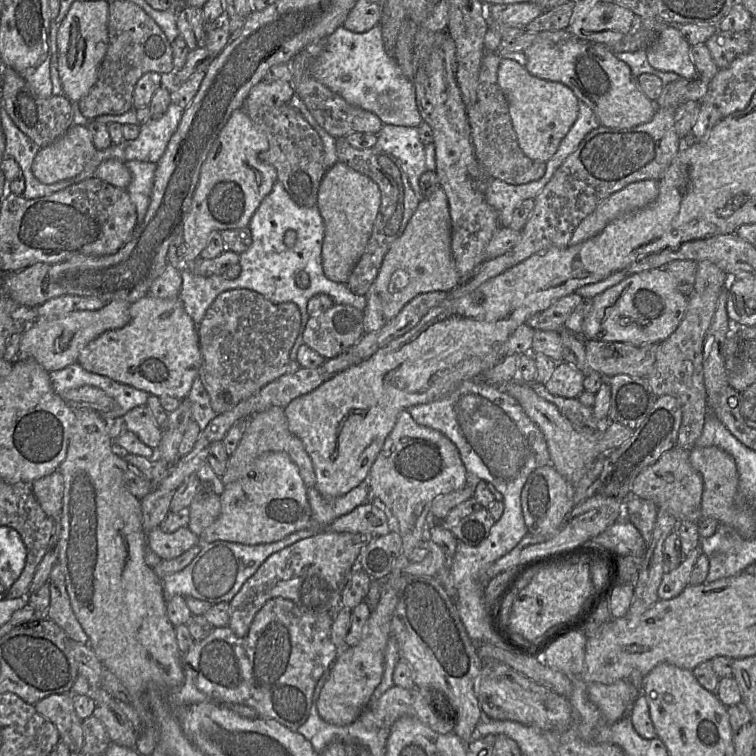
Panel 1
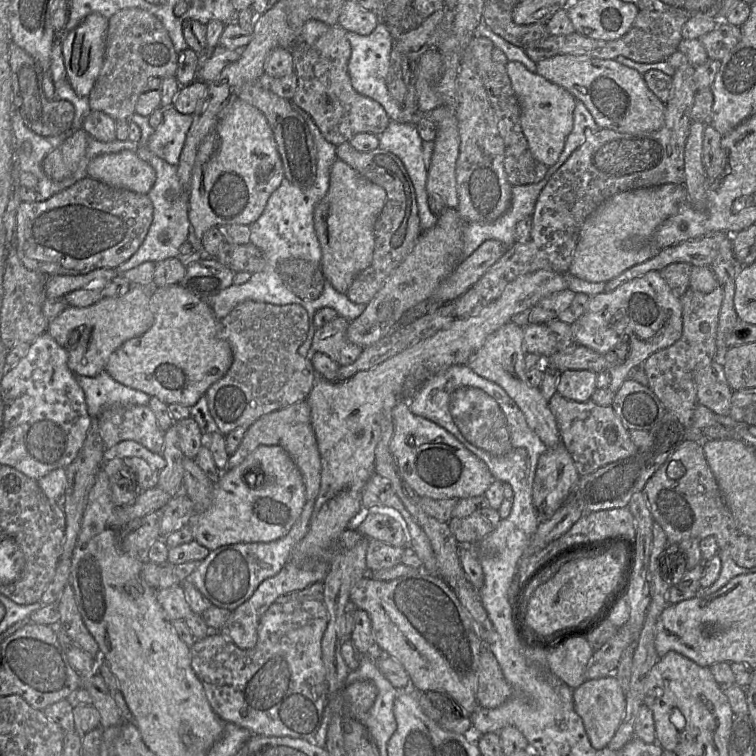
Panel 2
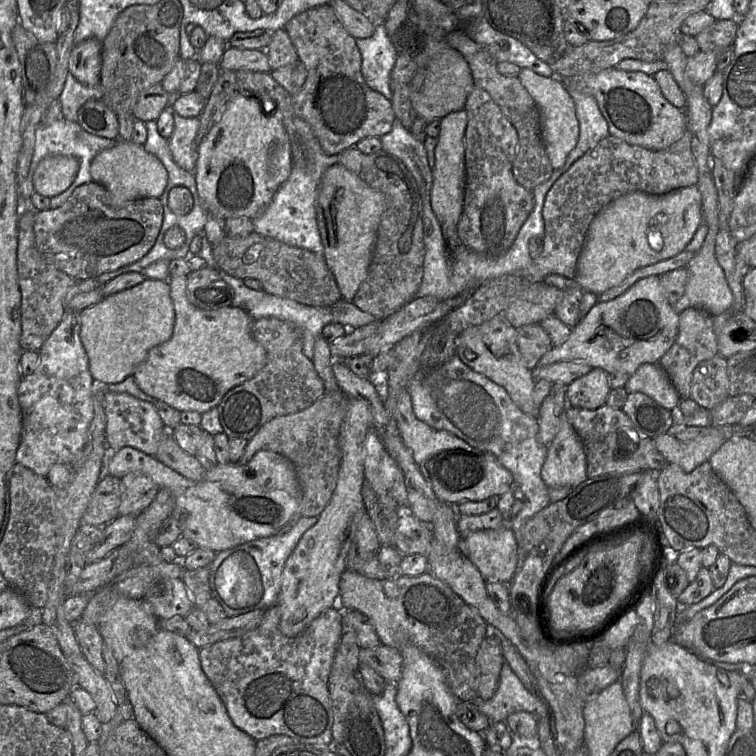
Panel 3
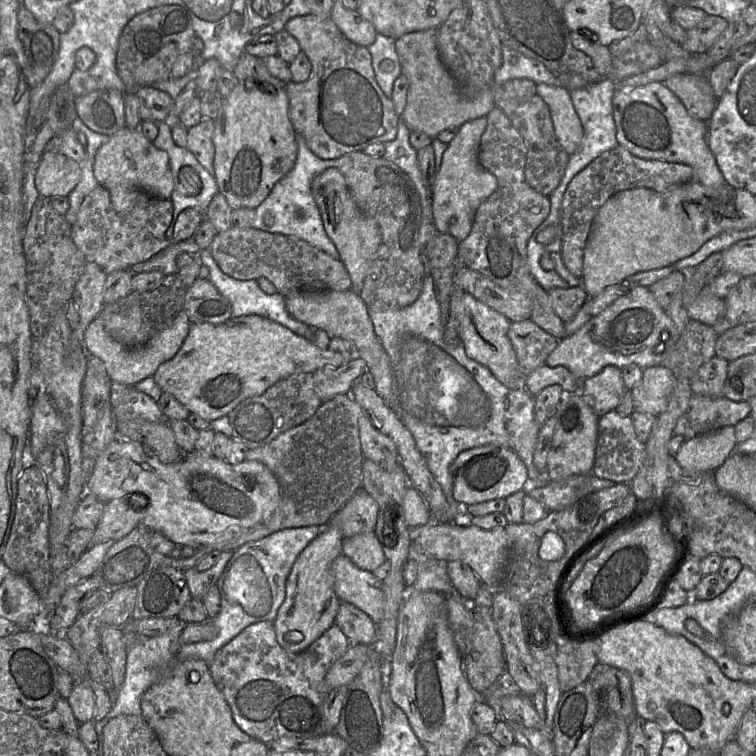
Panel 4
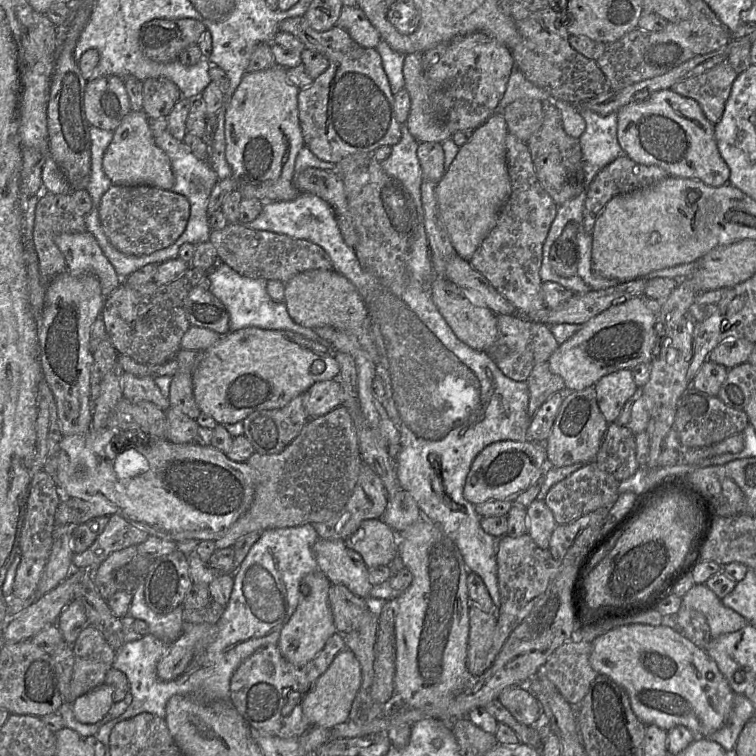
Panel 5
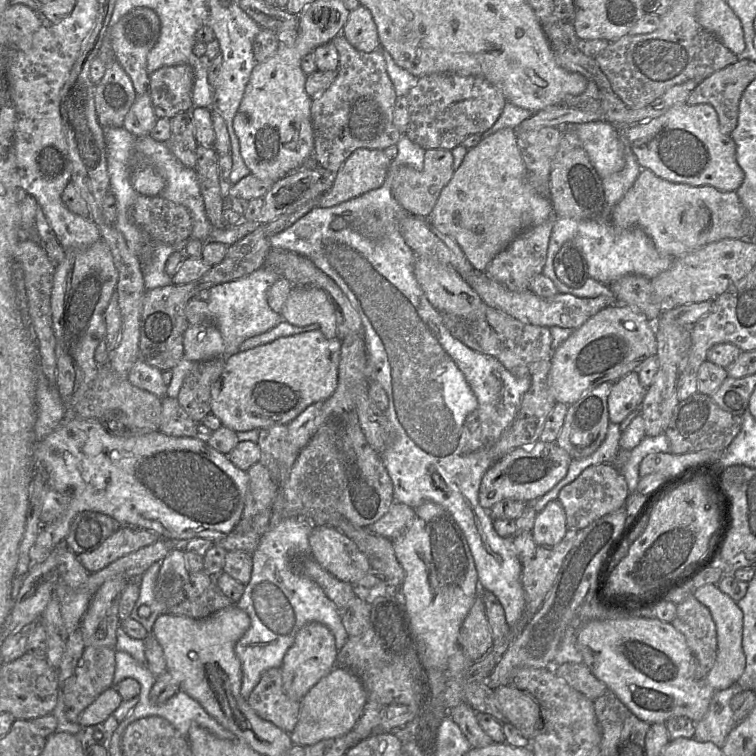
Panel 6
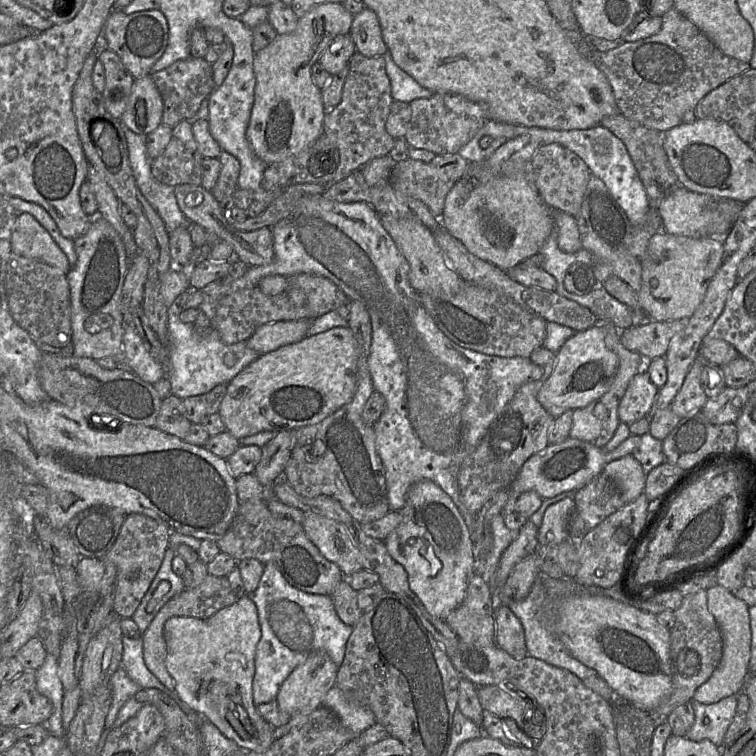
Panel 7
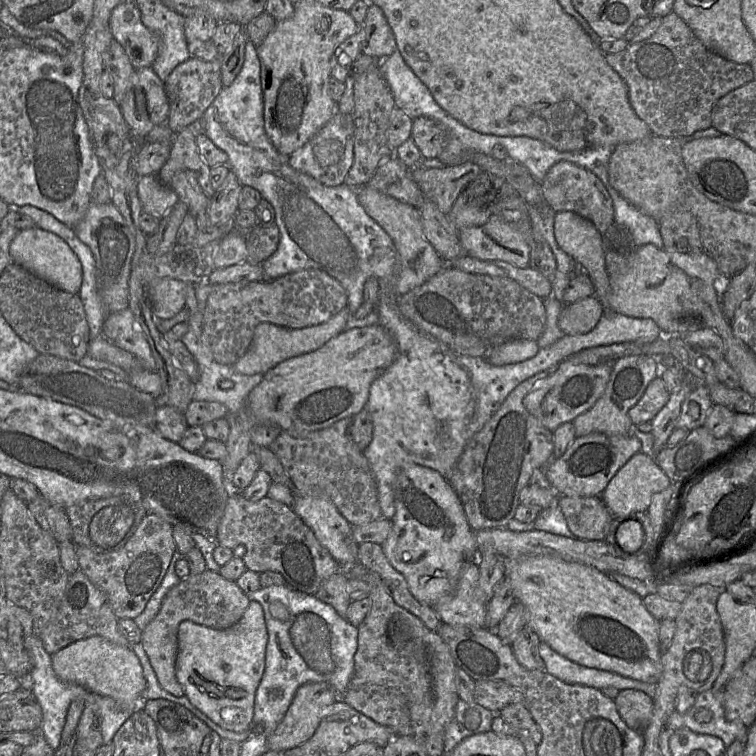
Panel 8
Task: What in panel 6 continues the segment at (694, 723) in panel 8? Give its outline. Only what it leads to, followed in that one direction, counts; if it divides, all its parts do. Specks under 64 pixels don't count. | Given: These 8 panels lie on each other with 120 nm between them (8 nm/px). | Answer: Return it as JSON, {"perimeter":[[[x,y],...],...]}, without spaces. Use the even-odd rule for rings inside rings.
{"perimeter":[[[735,683],[727,689],[716,691],[704,717],[696,723],[693,738],[700,742],[713,742],[722,748],[728,734],[737,724],[731,708],[731,700],[744,690],[742,686]]]}

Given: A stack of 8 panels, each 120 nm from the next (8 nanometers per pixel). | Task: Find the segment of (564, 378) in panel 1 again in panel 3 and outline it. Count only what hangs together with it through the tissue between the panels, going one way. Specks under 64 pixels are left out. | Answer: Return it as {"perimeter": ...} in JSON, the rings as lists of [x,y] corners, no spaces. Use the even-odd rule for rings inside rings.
{"perimeter":[[[594,368],[566,386],[568,406],[597,409],[605,405],[610,390],[608,373],[600,368]]]}

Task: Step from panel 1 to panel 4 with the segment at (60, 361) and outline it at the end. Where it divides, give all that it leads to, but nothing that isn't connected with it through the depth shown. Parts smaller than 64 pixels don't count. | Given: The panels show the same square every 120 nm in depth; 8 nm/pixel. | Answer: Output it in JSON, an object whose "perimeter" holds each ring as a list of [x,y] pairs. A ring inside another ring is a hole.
{"perimeter":[[[183,308],[170,324],[158,331],[146,344],[138,348],[128,348],[106,331],[102,309],[85,331],[84,347],[89,355],[94,355],[103,361],[112,382],[133,386],[153,376],[163,362],[176,355],[189,333],[190,326],[191,322]]]}

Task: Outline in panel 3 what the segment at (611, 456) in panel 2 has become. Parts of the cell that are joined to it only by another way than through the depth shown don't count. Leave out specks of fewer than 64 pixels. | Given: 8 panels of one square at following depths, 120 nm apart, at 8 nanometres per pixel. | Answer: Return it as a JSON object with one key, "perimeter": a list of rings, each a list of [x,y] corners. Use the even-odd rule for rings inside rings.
{"perimeter":[[[607,405],[593,410],[567,406],[565,417],[583,443],[588,479],[610,473],[660,472],[669,464],[653,439],[642,436],[621,409]]]}

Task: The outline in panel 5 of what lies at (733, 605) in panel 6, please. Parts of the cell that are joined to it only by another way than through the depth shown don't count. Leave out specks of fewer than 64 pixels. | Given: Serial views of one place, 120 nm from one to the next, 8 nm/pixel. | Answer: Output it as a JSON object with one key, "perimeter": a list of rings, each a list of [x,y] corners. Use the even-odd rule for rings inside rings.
{"perimeter":[[[695,584],[682,597],[683,605],[702,613],[710,627],[712,639],[736,632],[746,625],[739,613],[723,605],[721,599],[705,584]]]}

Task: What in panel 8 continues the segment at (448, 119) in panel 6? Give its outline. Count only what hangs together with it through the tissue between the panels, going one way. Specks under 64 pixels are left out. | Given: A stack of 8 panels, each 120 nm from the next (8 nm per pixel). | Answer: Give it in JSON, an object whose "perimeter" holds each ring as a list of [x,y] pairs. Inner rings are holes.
{"perimeter":[[[428,117],[413,119],[411,139],[419,148],[422,156],[427,159],[438,159],[448,140],[445,128]]]}

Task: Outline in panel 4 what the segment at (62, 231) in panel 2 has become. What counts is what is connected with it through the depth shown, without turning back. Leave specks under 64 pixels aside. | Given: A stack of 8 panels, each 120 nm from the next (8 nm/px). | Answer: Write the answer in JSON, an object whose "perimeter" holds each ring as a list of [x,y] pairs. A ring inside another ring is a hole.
{"perimeter":[[[98,184],[87,194],[71,224],[71,237],[84,254],[86,262],[95,262],[107,274],[146,261],[170,244],[167,230],[173,218],[170,198],[160,198],[141,191],[135,205],[124,215],[117,213],[111,204],[110,192]]]}

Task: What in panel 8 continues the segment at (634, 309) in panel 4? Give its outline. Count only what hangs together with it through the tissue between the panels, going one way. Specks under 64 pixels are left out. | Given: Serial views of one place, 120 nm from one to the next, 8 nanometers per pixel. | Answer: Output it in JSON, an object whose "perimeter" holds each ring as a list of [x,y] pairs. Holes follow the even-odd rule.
{"perimeter":[[[569,359],[560,362],[553,374],[537,382],[523,400],[526,410],[553,432],[566,422],[589,410],[603,395],[612,371],[611,363],[598,365],[575,364]]]}

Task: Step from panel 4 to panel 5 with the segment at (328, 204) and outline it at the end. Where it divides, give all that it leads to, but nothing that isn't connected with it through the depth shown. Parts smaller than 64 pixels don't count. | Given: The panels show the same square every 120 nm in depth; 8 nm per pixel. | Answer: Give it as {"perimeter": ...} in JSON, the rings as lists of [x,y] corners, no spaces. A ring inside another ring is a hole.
{"perimeter":[[[306,168],[299,174],[293,176],[292,183],[297,193],[294,196],[294,198],[289,200],[295,199],[302,192],[308,192],[326,201],[334,210],[338,227],[340,229],[340,232],[342,234],[345,243],[348,246],[355,249],[358,243],[358,234],[355,230],[352,217],[349,212],[348,201],[345,193],[345,187],[342,180],[342,176],[335,170]]]}

